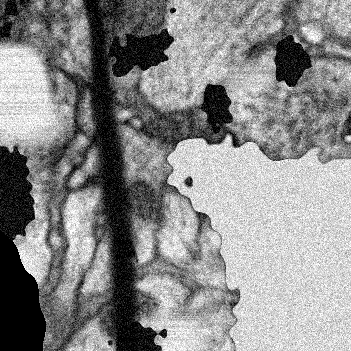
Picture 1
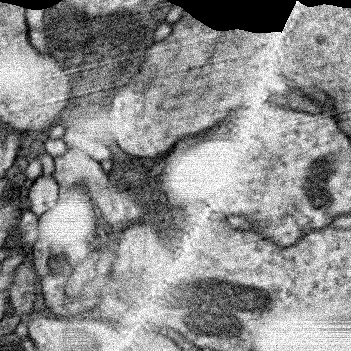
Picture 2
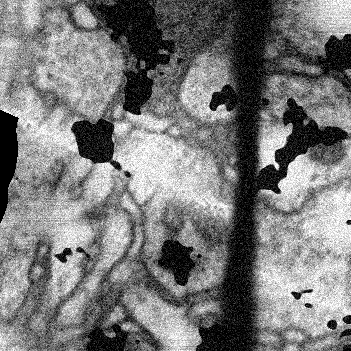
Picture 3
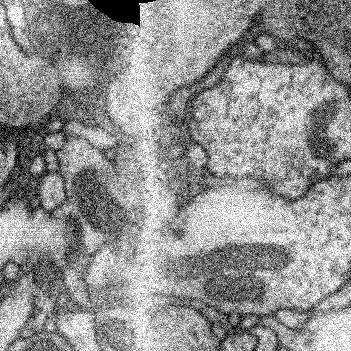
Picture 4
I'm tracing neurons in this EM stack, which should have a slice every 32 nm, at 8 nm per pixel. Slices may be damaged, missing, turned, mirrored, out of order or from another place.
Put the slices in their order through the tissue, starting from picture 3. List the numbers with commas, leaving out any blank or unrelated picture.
3, 1, 2, 4

